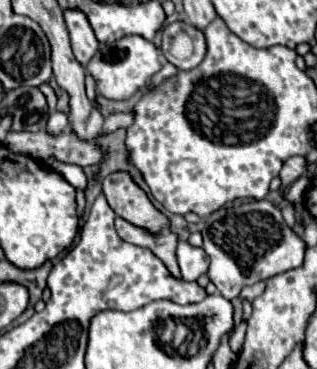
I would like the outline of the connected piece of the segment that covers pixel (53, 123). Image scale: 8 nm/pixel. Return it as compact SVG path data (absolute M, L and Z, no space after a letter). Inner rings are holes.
M54 112L54 114L50 114L50 118L48 118L46 132L48 132L50 136L60 136L66 126L68 126L68 116Z

